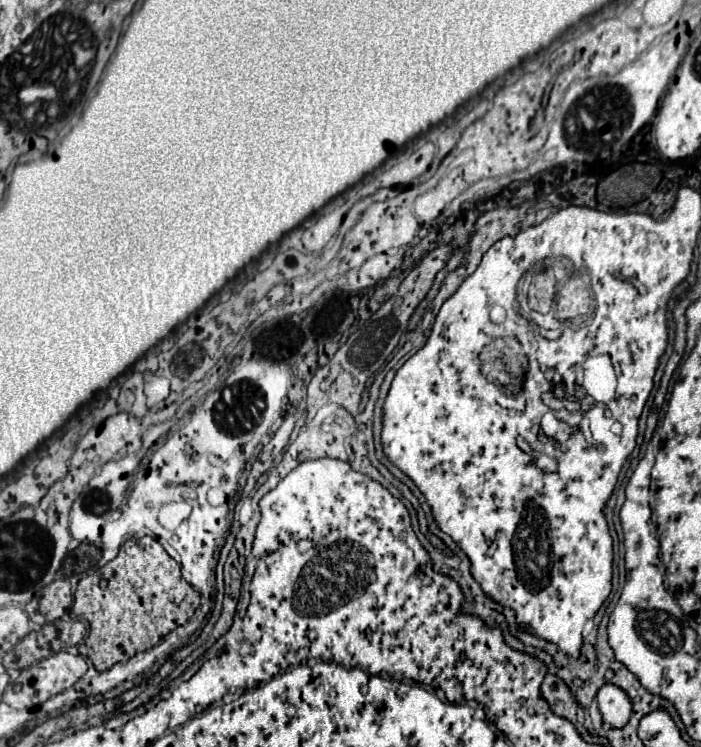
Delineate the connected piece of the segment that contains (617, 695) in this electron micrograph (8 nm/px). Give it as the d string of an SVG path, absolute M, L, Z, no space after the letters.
M604 685L598 691L596 701L598 701L598 711L602 715L602 723L606 723L612 729L620 729L628 723L632 705L622 689L616 689L616 685Z

